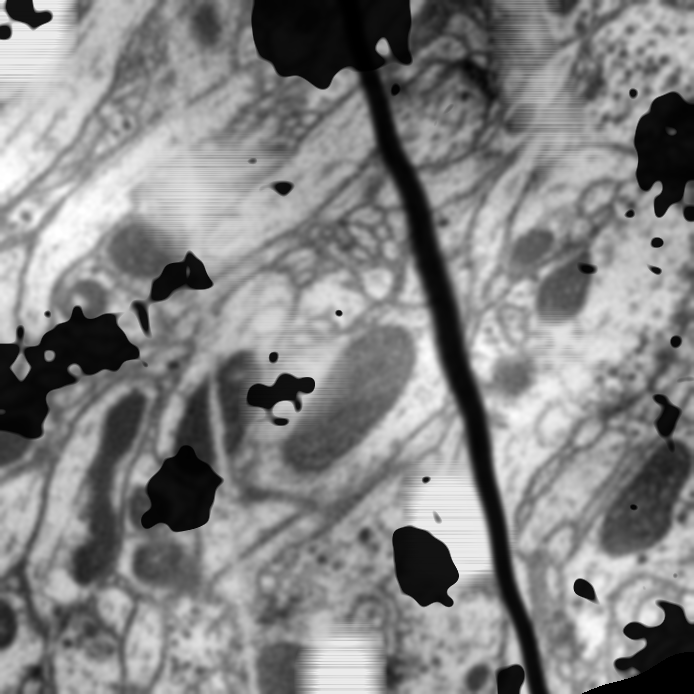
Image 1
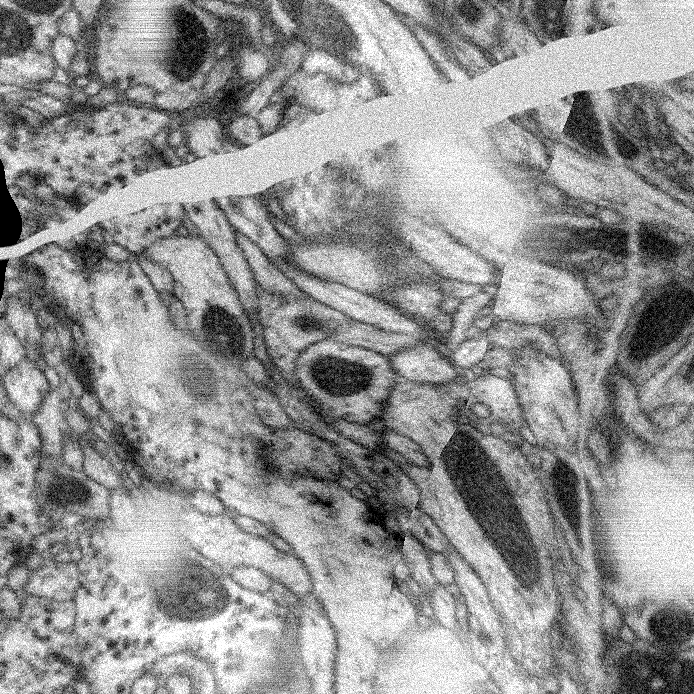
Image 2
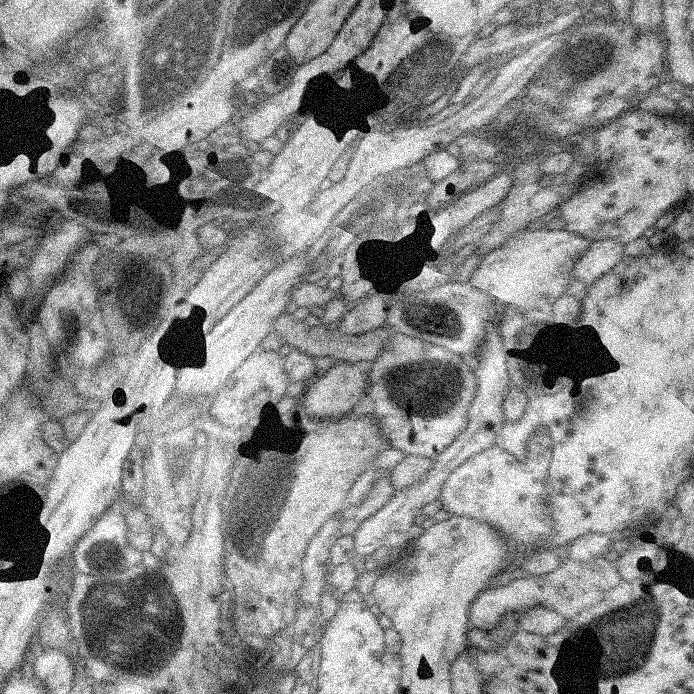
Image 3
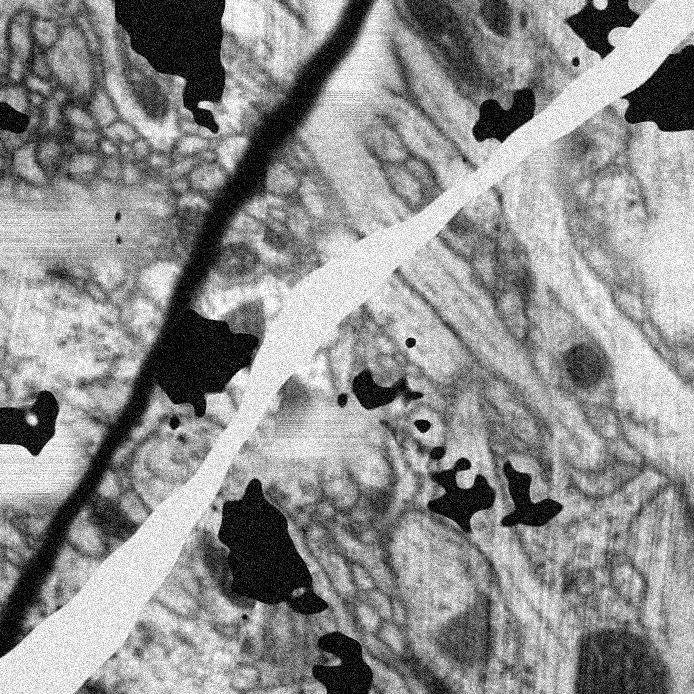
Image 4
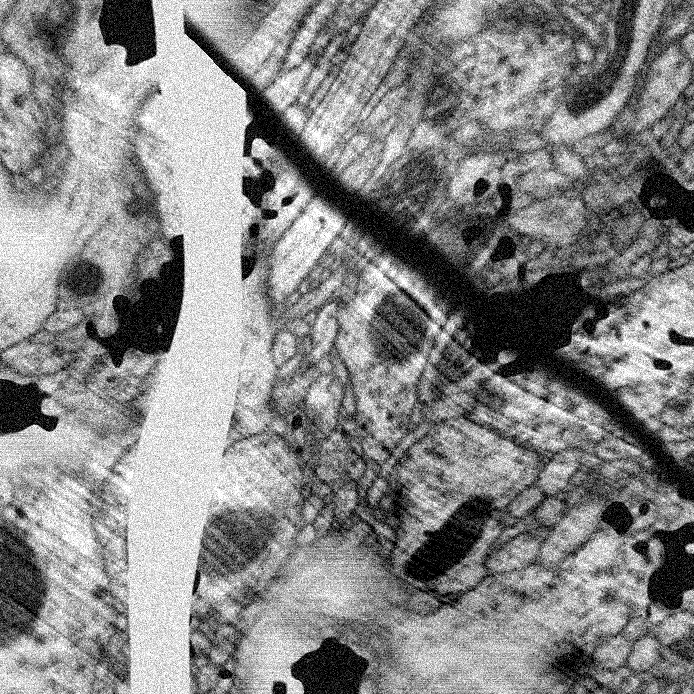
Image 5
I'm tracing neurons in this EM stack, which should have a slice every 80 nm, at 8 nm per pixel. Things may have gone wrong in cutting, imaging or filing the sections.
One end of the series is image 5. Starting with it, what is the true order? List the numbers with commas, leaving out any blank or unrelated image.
5, 4, 3, 2, 1

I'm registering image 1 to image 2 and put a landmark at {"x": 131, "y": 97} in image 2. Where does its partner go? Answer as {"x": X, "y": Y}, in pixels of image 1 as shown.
{"x": 612, "y": 6}

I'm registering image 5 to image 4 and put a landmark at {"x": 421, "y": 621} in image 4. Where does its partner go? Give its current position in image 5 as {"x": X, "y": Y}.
{"x": 276, "y": 521}

